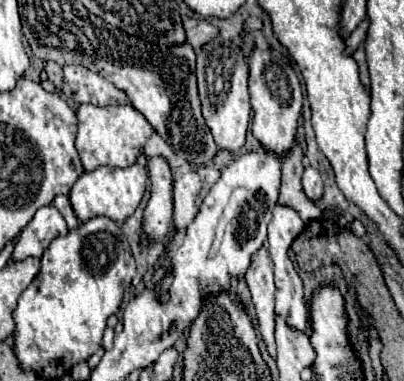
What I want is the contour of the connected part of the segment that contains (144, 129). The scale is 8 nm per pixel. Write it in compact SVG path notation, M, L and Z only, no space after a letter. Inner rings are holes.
M82 104L76 110L76 116L78 116L76 150L80 154L80 160L86 172L96 170L98 166L118 166L118 168L132 166L142 154L144 142L152 134L152 126L148 124L148 120L130 104L104 106L104 108Z

